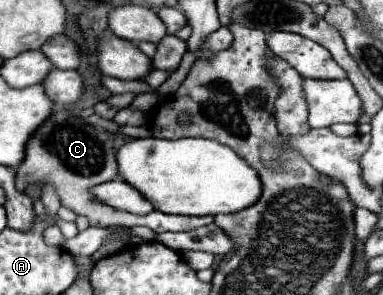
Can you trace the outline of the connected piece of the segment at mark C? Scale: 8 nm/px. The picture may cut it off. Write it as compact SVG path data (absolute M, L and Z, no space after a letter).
M55 110L53 116L33 134L27 144L27 156L21 166L17 166L17 190L25 190L29 184L53 184L61 196L61 204L71 208L75 214L83 214L89 218L91 226L147 226L161 232L185 232L213 222L213 216L173 216L163 212L151 212L147 216L137 216L129 212L115 210L111 206L103 206L91 194L91 188L113 180L117 176L117 160L111 138L105 132L89 126L67 110Z

